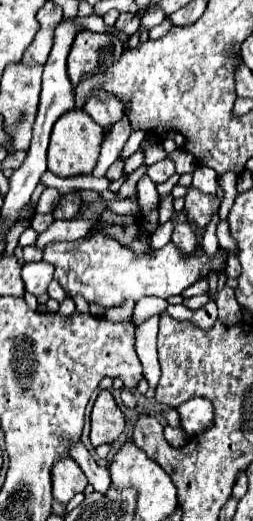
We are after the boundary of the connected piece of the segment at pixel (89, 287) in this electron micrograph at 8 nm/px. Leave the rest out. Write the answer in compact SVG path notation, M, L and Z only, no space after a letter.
M94 234L76 242L52 242L44 248L44 260L56 268L54 280L60 282L66 294L82 294L88 302L98 302L104 308L120 306L126 298L170 298L182 294L184 288L196 284L202 278L208 278L210 272L222 274L226 270L226 258L228 256L222 250L212 256L204 250L198 252L198 248L186 254L172 242L150 254L136 254L130 248L120 246L120 242L108 238L106 234Z

